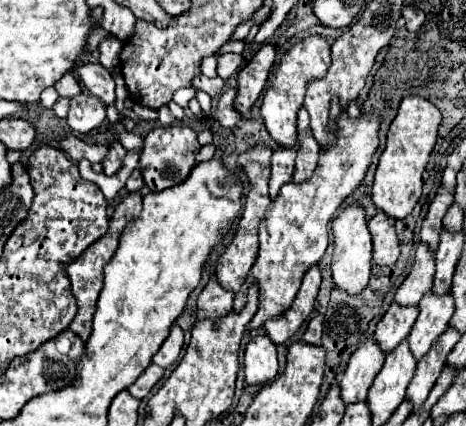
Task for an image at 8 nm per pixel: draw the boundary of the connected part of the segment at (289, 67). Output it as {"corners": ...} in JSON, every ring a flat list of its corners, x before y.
{"corners":[[322,35,304,37,300,43,290,47,284,53,284,57,280,59,276,71,268,79,268,85,264,87,262,105,260,105,264,125,270,133,270,137,278,145,292,147,296,143,296,113,302,107,302,101,306,95,306,85,310,79,322,79,322,75,326,75,328,67,330,67,330,45]]}

